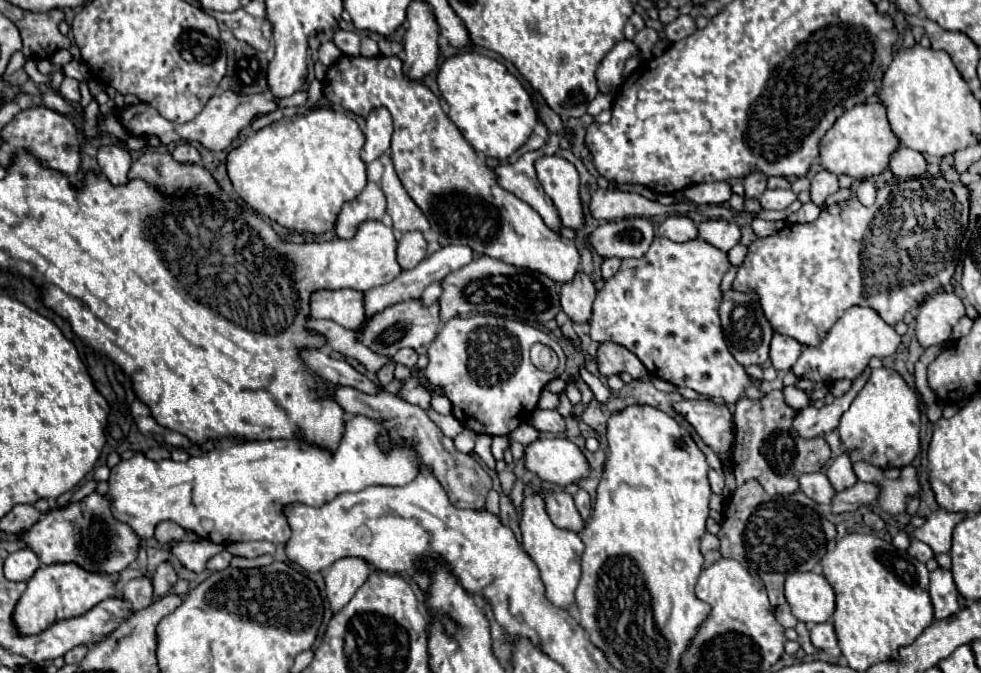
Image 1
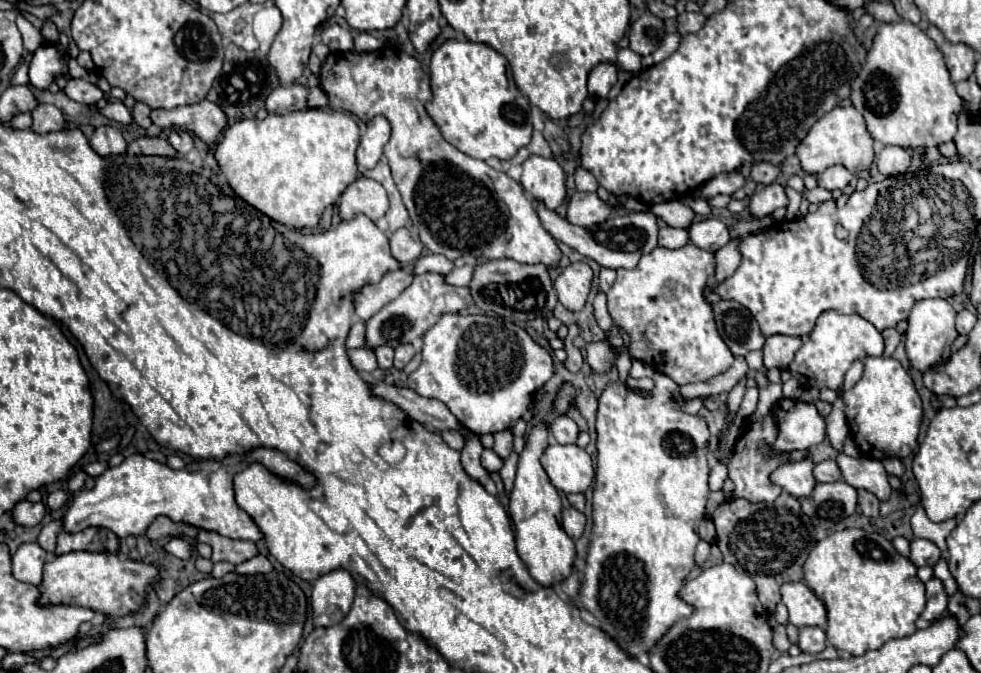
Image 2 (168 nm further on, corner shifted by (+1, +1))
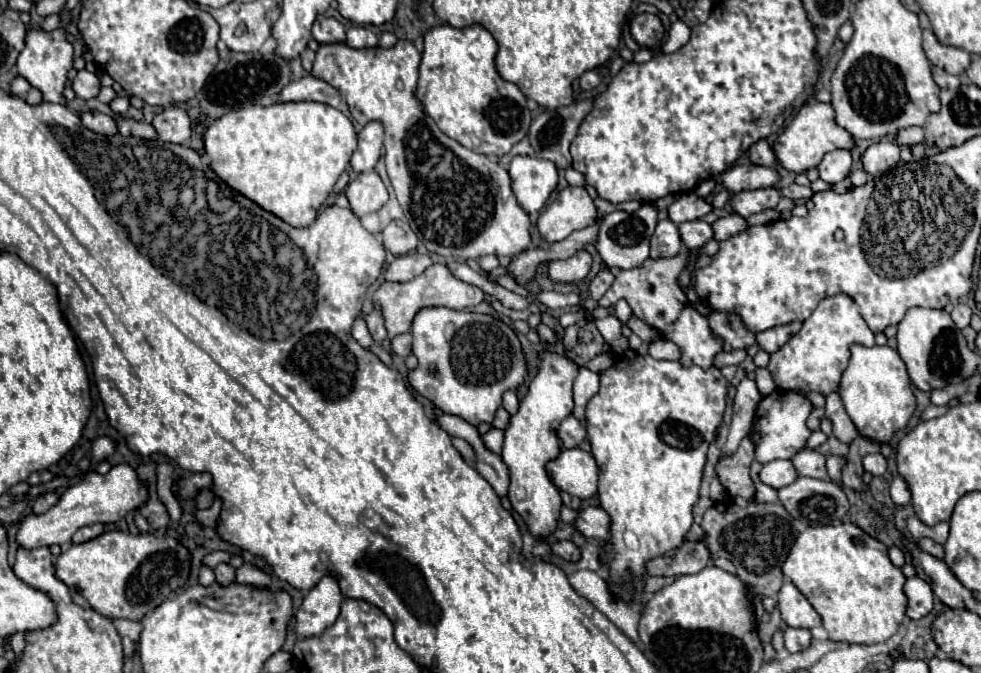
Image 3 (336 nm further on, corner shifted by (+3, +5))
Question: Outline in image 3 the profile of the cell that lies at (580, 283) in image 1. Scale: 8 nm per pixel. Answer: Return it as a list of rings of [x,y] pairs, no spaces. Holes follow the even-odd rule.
[[[582,249],[570,259],[548,263],[550,279],[558,283],[582,283],[590,271],[590,265],[592,265],[592,257],[588,251]]]

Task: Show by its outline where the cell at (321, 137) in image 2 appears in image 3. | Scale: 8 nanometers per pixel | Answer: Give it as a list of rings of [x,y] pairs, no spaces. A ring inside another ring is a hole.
[[[274,103],[268,107],[242,107],[216,119],[204,133],[204,149],[210,157],[212,171],[232,189],[252,199],[262,209],[274,213],[292,227],[314,223],[312,209],[318,211],[340,173],[346,169],[356,151],[356,131],[352,121],[334,107],[324,103]]]

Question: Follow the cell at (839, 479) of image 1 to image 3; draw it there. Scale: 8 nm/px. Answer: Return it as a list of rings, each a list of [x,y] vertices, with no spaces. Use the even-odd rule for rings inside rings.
[[[800,449],[794,457],[792,463],[798,471],[798,475],[804,477],[816,477],[816,479],[828,479],[826,473],[826,457],[814,449]]]

